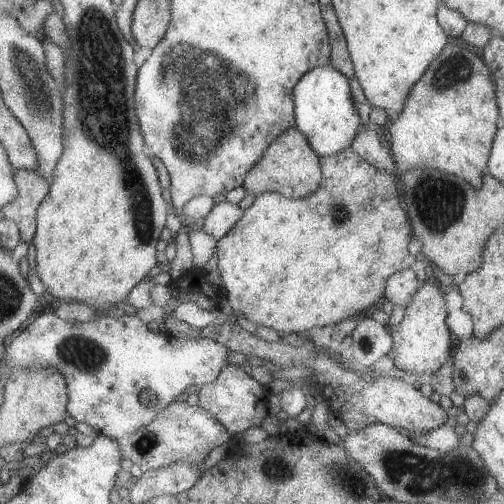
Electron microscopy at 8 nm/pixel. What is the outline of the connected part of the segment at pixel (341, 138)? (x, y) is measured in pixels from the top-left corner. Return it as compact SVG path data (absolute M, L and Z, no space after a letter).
M331 65L310 70L295 87L294 101L296 127L308 138L320 157L338 155L353 148L362 125L350 78L346 74Z

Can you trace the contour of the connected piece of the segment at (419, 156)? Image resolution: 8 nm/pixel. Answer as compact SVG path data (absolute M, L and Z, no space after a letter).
M447 44L442 54L431 63L426 74L414 86L404 111L389 129L391 151L399 170L397 175L402 177L411 169L432 168L465 179L480 189L484 185L484 175L501 125L498 92L490 66L474 47Z

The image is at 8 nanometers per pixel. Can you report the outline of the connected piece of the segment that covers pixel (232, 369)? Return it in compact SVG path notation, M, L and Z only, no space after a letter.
M227 365L217 380L198 386L198 388L201 408L211 412L233 435L237 432L245 432L251 426L260 427L265 416L269 415L267 411L267 388L240 365Z

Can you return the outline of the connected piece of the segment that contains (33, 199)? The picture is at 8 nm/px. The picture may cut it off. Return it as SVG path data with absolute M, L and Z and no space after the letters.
M18 169L15 180L19 187L19 196L2 209L5 218L14 220L22 231L22 240L34 242L38 229L38 208L50 194L52 184L37 171Z

